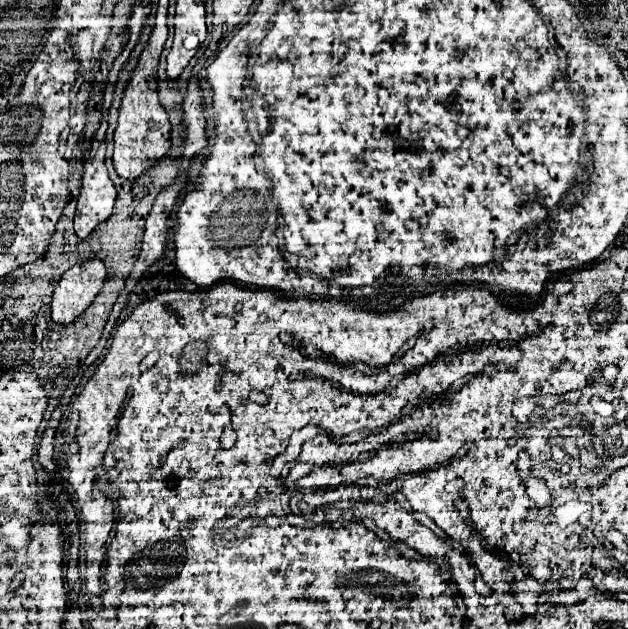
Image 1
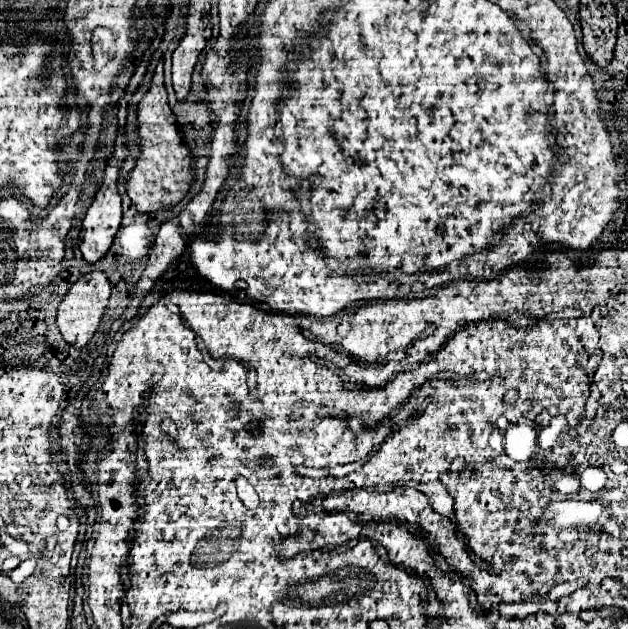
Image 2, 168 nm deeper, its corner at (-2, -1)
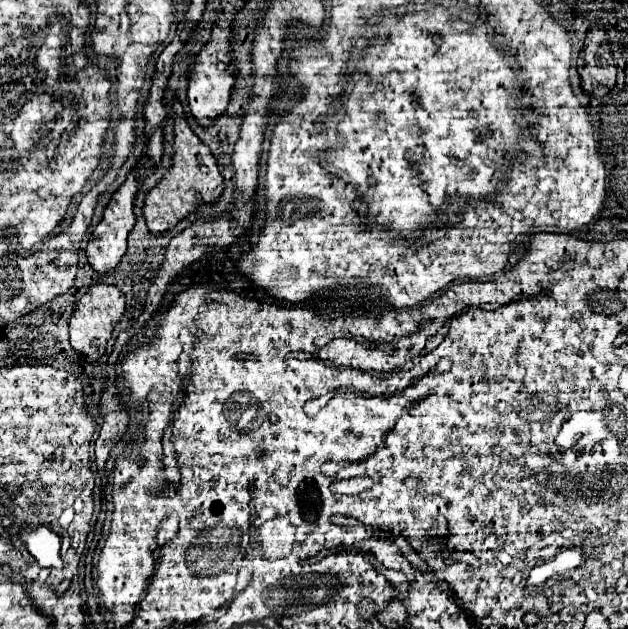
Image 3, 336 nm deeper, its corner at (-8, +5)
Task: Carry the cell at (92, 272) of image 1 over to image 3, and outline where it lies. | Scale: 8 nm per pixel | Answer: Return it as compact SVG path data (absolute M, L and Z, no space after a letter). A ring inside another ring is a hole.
M108 284L92 286L76 304L76 310L70 318L70 344L72 348L82 354L88 362L96 362L106 352L106 342L112 336L114 326L122 320L126 312L126 296L116 288Z

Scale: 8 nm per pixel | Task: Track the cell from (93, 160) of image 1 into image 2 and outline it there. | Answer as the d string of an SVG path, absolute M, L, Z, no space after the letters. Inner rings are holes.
M104 176L82 220L78 246L84 260L90 264L100 260L108 252L122 220L122 204L116 188L116 178L118 176Z

